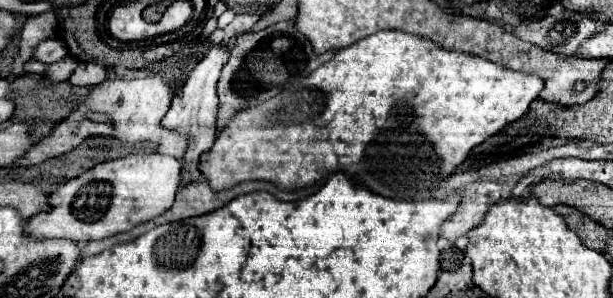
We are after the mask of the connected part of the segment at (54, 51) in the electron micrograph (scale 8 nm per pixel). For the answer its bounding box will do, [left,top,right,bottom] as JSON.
[35,39,68,63]

